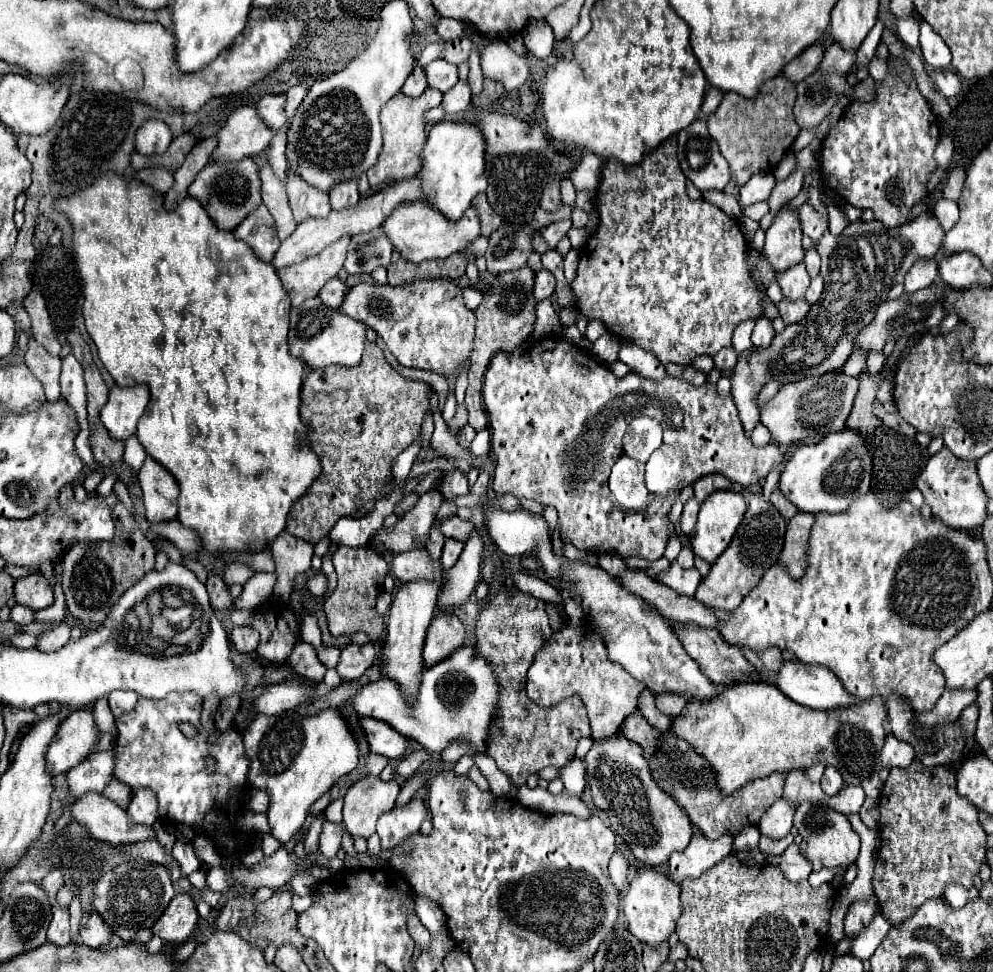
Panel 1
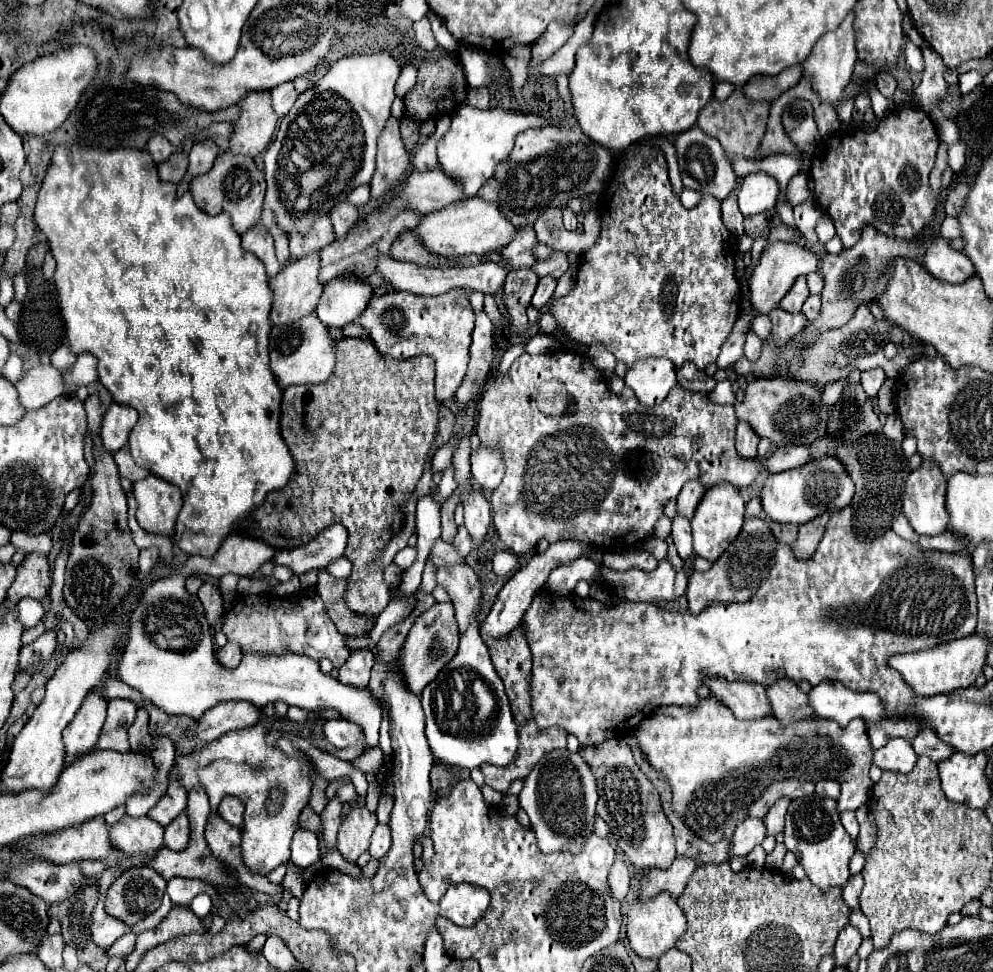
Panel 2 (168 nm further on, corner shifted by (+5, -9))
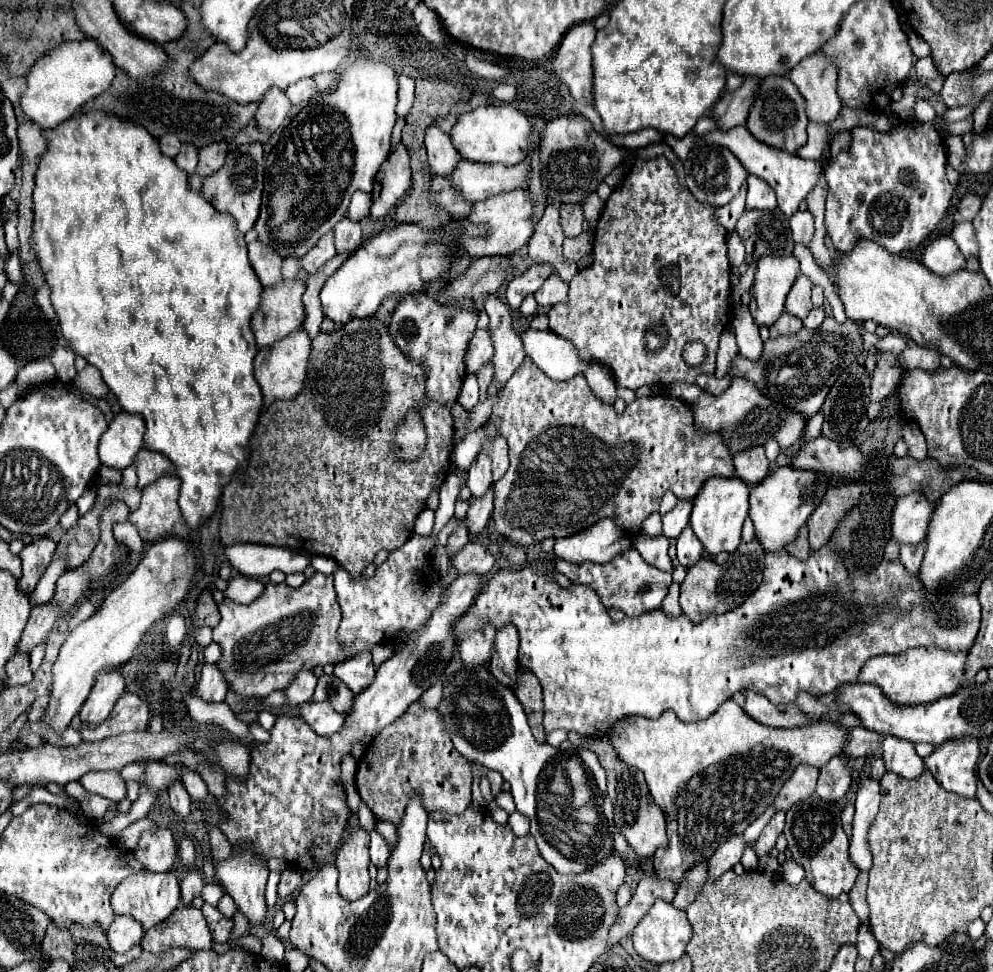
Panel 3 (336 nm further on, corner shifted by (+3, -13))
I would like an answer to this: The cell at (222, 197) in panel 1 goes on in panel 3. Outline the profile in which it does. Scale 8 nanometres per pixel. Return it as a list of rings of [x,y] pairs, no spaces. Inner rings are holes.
[[[251,144],[251,146],[241,146],[237,150],[227,152],[227,160],[223,168],[219,168],[215,174],[203,178],[203,198],[217,208],[217,212],[229,212],[241,234],[247,234],[257,218],[259,218],[259,208],[261,208],[261,192],[263,192],[263,146]]]

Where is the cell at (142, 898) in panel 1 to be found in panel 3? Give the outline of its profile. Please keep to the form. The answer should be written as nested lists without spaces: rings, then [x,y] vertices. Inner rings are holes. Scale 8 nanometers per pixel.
[[[135,872],[127,876],[113,892],[111,906],[115,914],[127,914],[141,922],[145,930],[153,928],[157,922],[165,920],[177,906],[181,904],[179,896],[179,878],[173,872],[163,874],[151,874],[151,872]]]

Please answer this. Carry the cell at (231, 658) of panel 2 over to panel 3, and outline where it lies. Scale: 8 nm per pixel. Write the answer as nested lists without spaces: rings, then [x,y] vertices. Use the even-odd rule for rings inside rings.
[[[205,664],[201,670],[201,678],[197,682],[195,696],[207,700],[207,702],[223,702],[225,694],[229,692],[229,686],[223,680],[223,672],[219,672],[217,664]]]

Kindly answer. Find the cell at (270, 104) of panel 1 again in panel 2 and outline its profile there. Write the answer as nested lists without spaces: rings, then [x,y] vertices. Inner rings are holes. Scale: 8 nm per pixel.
[[[285,82],[271,90],[271,98],[273,98],[273,108],[275,108],[277,116],[285,116],[289,112],[289,108],[295,104],[295,100],[299,98],[299,92],[295,90],[293,82]]]

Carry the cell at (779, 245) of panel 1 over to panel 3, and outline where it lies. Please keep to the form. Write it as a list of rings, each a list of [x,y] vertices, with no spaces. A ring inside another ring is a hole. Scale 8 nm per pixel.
[[[763,256],[751,288],[751,316],[757,326],[771,326],[785,308],[785,298],[799,274],[795,256]]]

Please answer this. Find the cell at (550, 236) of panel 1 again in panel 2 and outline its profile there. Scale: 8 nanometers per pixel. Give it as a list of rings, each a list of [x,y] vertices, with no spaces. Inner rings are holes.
[[[519,230],[515,240],[507,244],[505,248],[501,248],[499,254],[505,262],[511,264],[511,270],[531,268],[535,264],[535,256],[531,254],[531,248],[535,242],[537,238],[533,236],[533,230]]]

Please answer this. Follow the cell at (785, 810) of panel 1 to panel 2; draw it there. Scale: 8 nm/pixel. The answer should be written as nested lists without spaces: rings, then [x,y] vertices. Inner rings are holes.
[[[747,818],[743,820],[731,840],[729,840],[729,858],[733,856],[747,856],[753,846],[761,844],[765,838],[765,826],[763,826],[763,820],[761,818]]]

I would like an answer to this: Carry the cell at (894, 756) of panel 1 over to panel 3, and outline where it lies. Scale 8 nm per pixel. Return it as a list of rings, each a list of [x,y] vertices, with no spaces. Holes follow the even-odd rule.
[[[887,736],[883,740],[881,758],[889,772],[895,772],[903,778],[917,778],[925,770],[923,758],[917,756],[913,742],[899,740],[895,736]]]

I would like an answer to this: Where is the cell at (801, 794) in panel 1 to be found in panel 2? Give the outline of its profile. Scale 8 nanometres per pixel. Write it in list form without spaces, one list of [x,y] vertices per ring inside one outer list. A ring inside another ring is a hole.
[[[781,798],[769,808],[769,812],[763,820],[765,828],[767,828],[767,836],[777,836],[779,832],[783,832],[783,822],[785,822],[785,812],[787,812],[789,802],[791,802],[791,798]]]

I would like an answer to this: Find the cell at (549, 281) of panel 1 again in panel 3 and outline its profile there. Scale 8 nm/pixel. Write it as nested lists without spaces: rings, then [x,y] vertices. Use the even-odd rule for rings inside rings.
[[[551,274],[539,288],[539,292],[535,292],[535,300],[541,308],[551,308],[553,304],[567,298],[567,290],[567,284],[557,274]]]

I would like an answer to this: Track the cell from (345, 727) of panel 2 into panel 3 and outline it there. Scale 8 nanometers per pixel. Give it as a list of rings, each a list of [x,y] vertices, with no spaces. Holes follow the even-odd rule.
[[[309,702],[309,704],[301,704],[299,708],[305,722],[319,736],[333,736],[335,732],[341,732],[347,720],[343,714],[337,714],[327,702]]]

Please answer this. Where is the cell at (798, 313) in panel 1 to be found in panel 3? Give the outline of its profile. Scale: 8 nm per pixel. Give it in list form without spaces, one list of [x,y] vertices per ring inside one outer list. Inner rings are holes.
[[[783,312],[778,320],[770,327],[770,338],[773,336],[781,336],[781,334],[795,334],[803,328],[803,322],[787,312]]]

